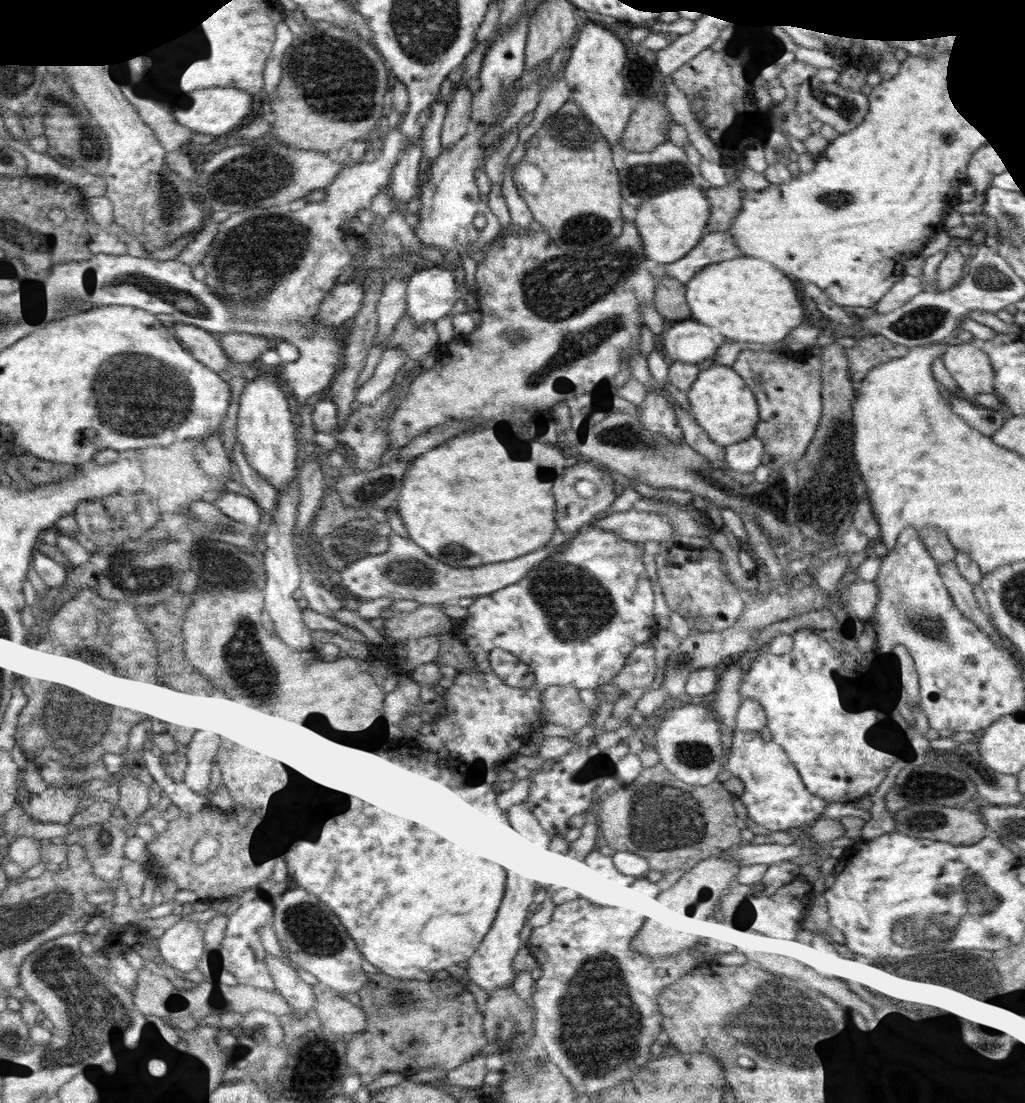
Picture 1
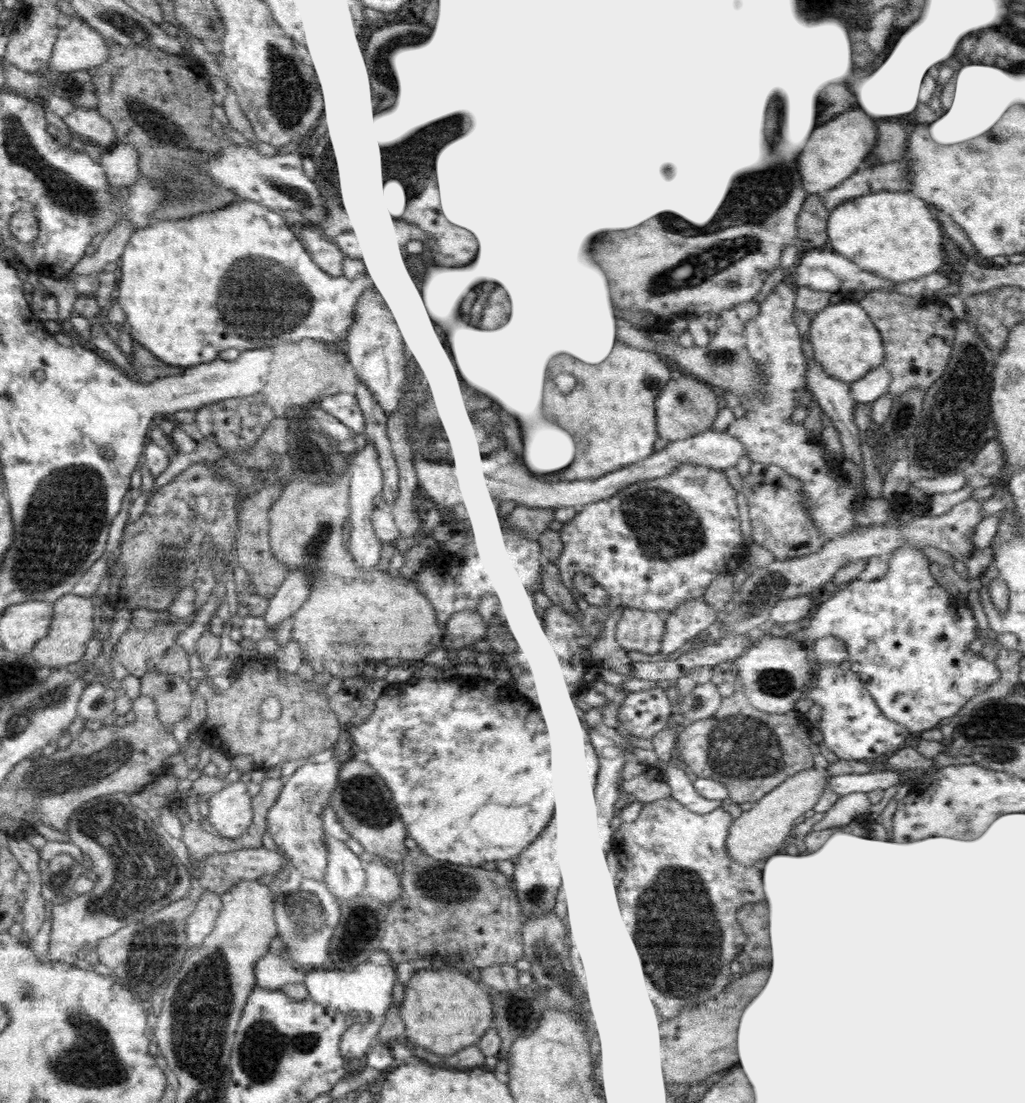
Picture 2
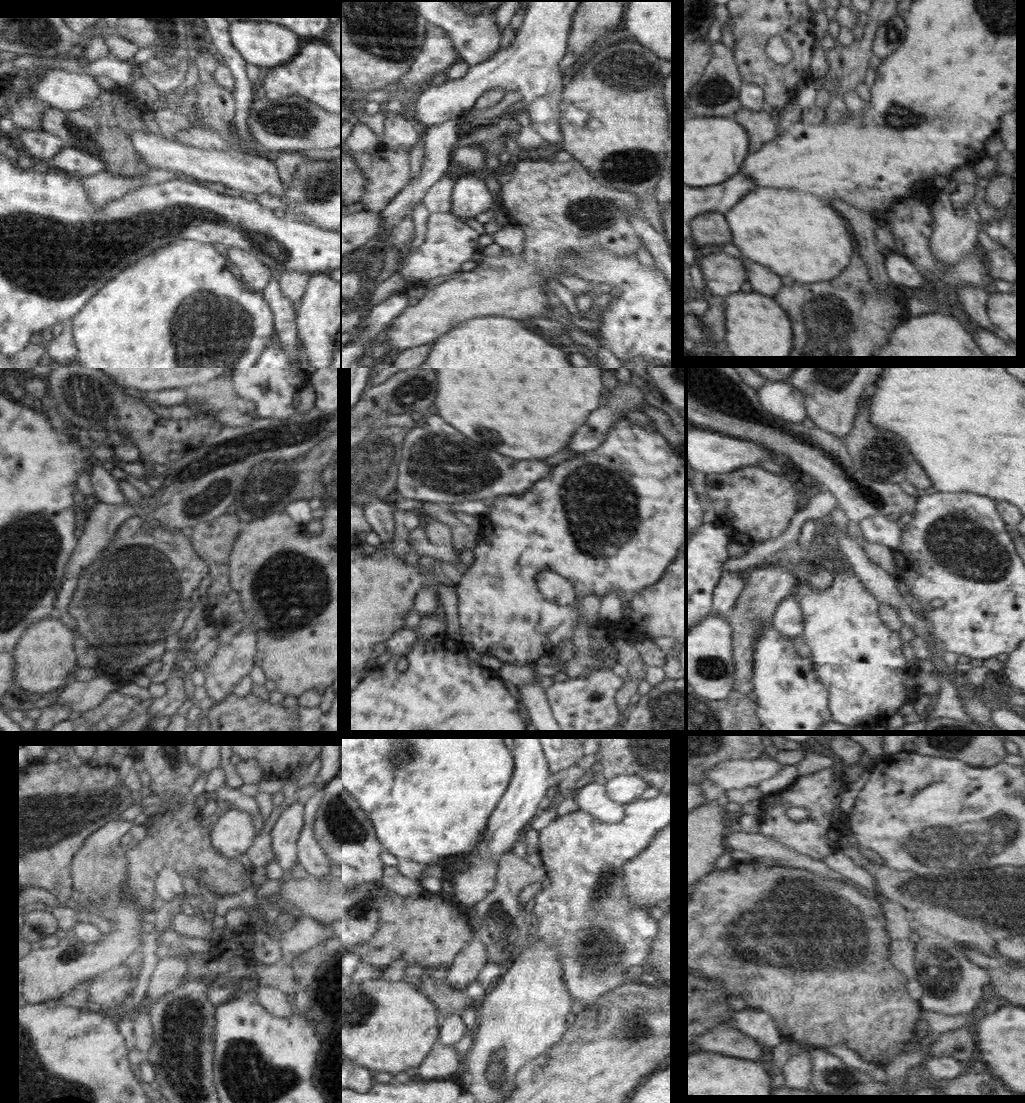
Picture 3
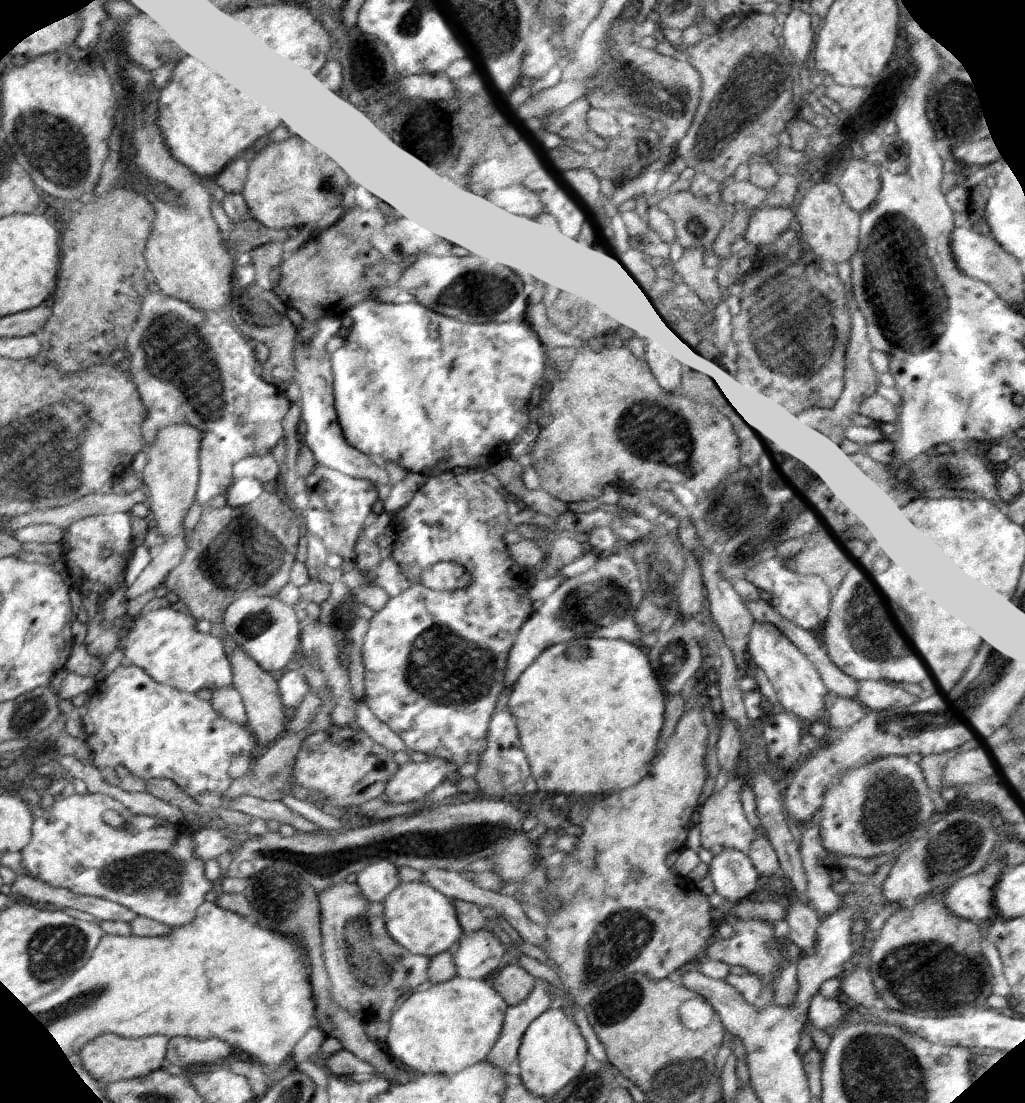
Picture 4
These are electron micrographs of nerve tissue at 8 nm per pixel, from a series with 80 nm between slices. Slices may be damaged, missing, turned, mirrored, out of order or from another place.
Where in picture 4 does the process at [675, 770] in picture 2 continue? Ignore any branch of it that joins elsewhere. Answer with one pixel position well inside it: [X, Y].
[264, 468]

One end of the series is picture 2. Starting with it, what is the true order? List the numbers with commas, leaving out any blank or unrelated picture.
2, 1, 4, 3

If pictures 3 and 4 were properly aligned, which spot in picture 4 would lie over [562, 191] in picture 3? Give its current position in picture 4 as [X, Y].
[660, 940]

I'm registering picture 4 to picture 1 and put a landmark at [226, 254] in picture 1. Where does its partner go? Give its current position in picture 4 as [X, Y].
[915, 785]

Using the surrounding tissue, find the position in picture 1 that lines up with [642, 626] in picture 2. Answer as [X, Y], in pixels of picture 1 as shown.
[563, 700]

